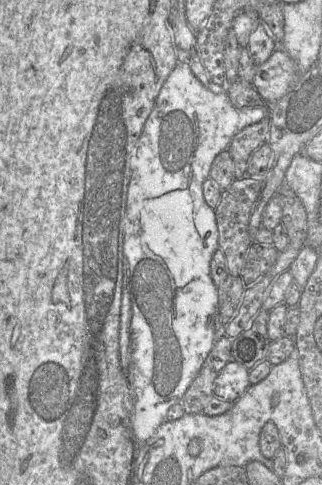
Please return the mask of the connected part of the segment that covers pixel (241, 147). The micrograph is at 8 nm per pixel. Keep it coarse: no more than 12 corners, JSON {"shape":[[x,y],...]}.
{"shape":[[270,118],[244,127],[226,150],[236,179],[252,153],[267,142]]}

